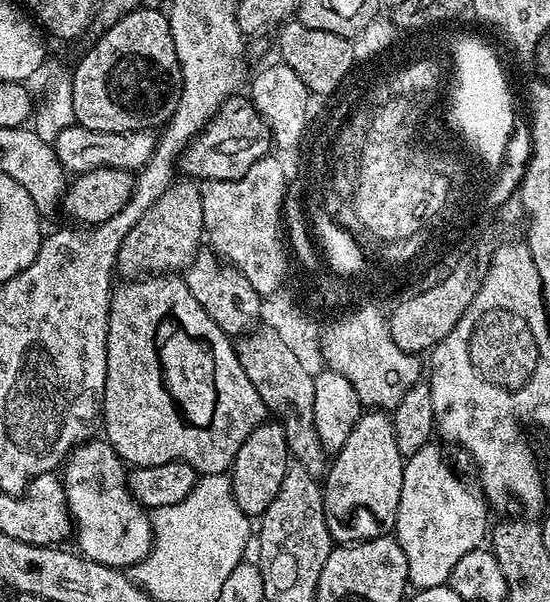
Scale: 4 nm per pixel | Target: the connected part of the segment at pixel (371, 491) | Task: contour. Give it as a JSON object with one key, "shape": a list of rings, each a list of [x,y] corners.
{"shape":[[[379,410],[362,413],[355,428],[351,428],[351,436],[347,436],[347,444],[343,444],[343,448],[332,455],[331,465],[323,479],[325,519],[334,543],[348,544],[366,542],[372,538],[384,538],[394,529],[400,492],[403,489],[405,461],[406,459],[399,452],[399,444],[395,444],[392,417]]]}

